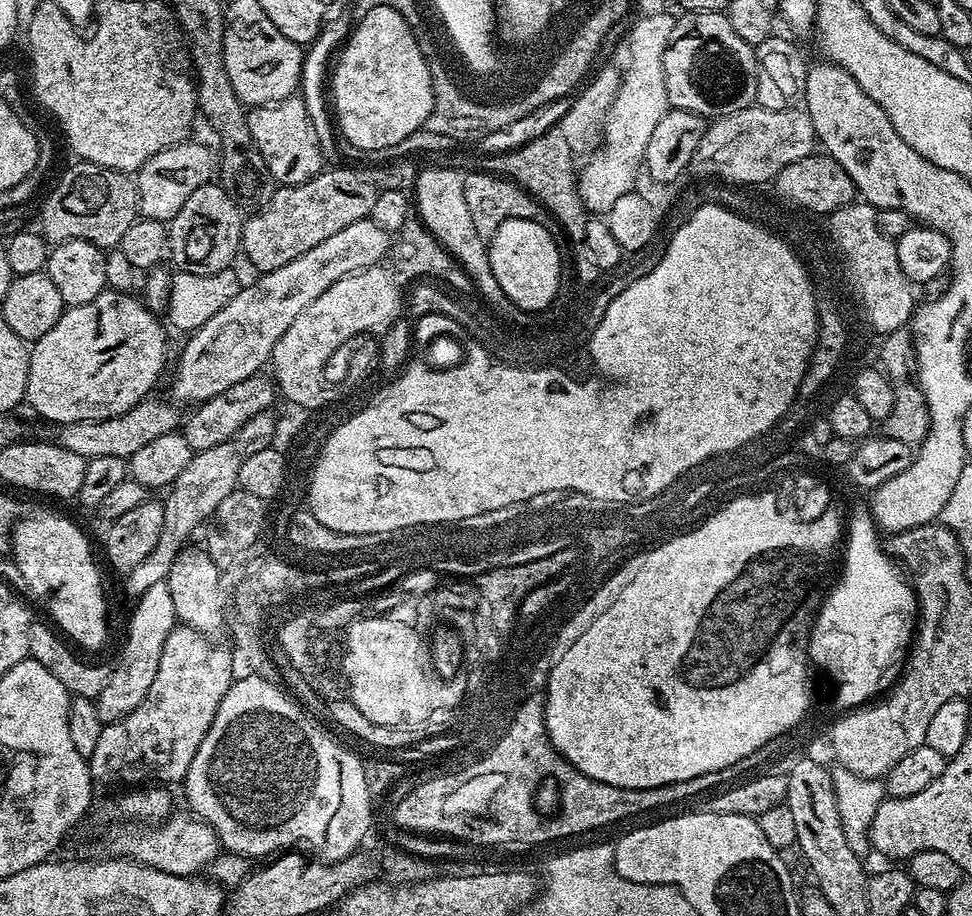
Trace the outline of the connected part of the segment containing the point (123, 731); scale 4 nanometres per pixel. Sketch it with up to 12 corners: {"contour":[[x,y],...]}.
{"contour":[[177,626],[130,714],[86,758],[97,785],[183,781],[233,653]]}

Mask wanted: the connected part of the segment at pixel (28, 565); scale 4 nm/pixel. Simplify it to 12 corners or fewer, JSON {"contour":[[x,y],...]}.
{"contour":[[25,515],[10,556],[73,645],[107,642],[104,580],[83,530]]}

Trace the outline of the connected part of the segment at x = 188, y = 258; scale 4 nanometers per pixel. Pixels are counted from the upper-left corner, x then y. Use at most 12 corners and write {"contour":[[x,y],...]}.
{"contour":[[218,182],[198,186],[168,224],[179,271],[233,265],[244,216]]}

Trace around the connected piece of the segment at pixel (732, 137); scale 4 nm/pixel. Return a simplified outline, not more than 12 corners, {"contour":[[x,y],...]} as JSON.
{"contour":[[803,107],[715,117],[700,178],[759,186],[813,155]]}

